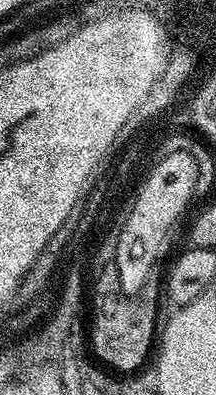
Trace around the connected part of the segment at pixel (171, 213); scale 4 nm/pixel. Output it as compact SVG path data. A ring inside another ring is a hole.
M184 151L182 155L172 155L165 163L155 170L155 175L148 180L140 195L139 203L131 216L131 223L127 224L119 245L119 266L122 267L125 295L135 295L141 285L145 285L145 277L156 270L155 262L159 259L159 250L167 239L167 234L175 227L175 222L187 211L191 198L195 195L195 187L200 186L199 174L196 173L193 157Z

